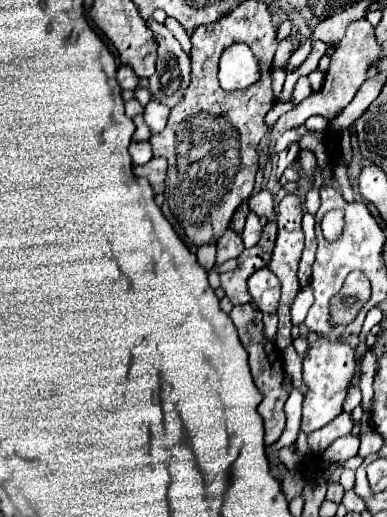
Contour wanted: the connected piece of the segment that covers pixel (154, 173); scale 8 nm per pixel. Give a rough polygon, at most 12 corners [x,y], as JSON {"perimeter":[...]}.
{"perimeter":[[151,158],[135,166],[135,176],[147,178],[155,192],[163,192],[167,160]]}

